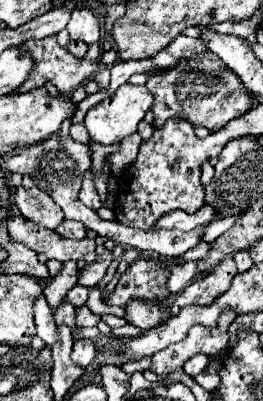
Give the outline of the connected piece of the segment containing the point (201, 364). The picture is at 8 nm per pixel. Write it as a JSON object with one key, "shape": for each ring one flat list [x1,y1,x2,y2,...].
{"shape":[[197,354,193,356,191,360,187,360,187,364,183,366,183,370,189,374,189,376,197,376,199,372,203,372,207,368,207,364,211,362,211,358,207,354]]}

